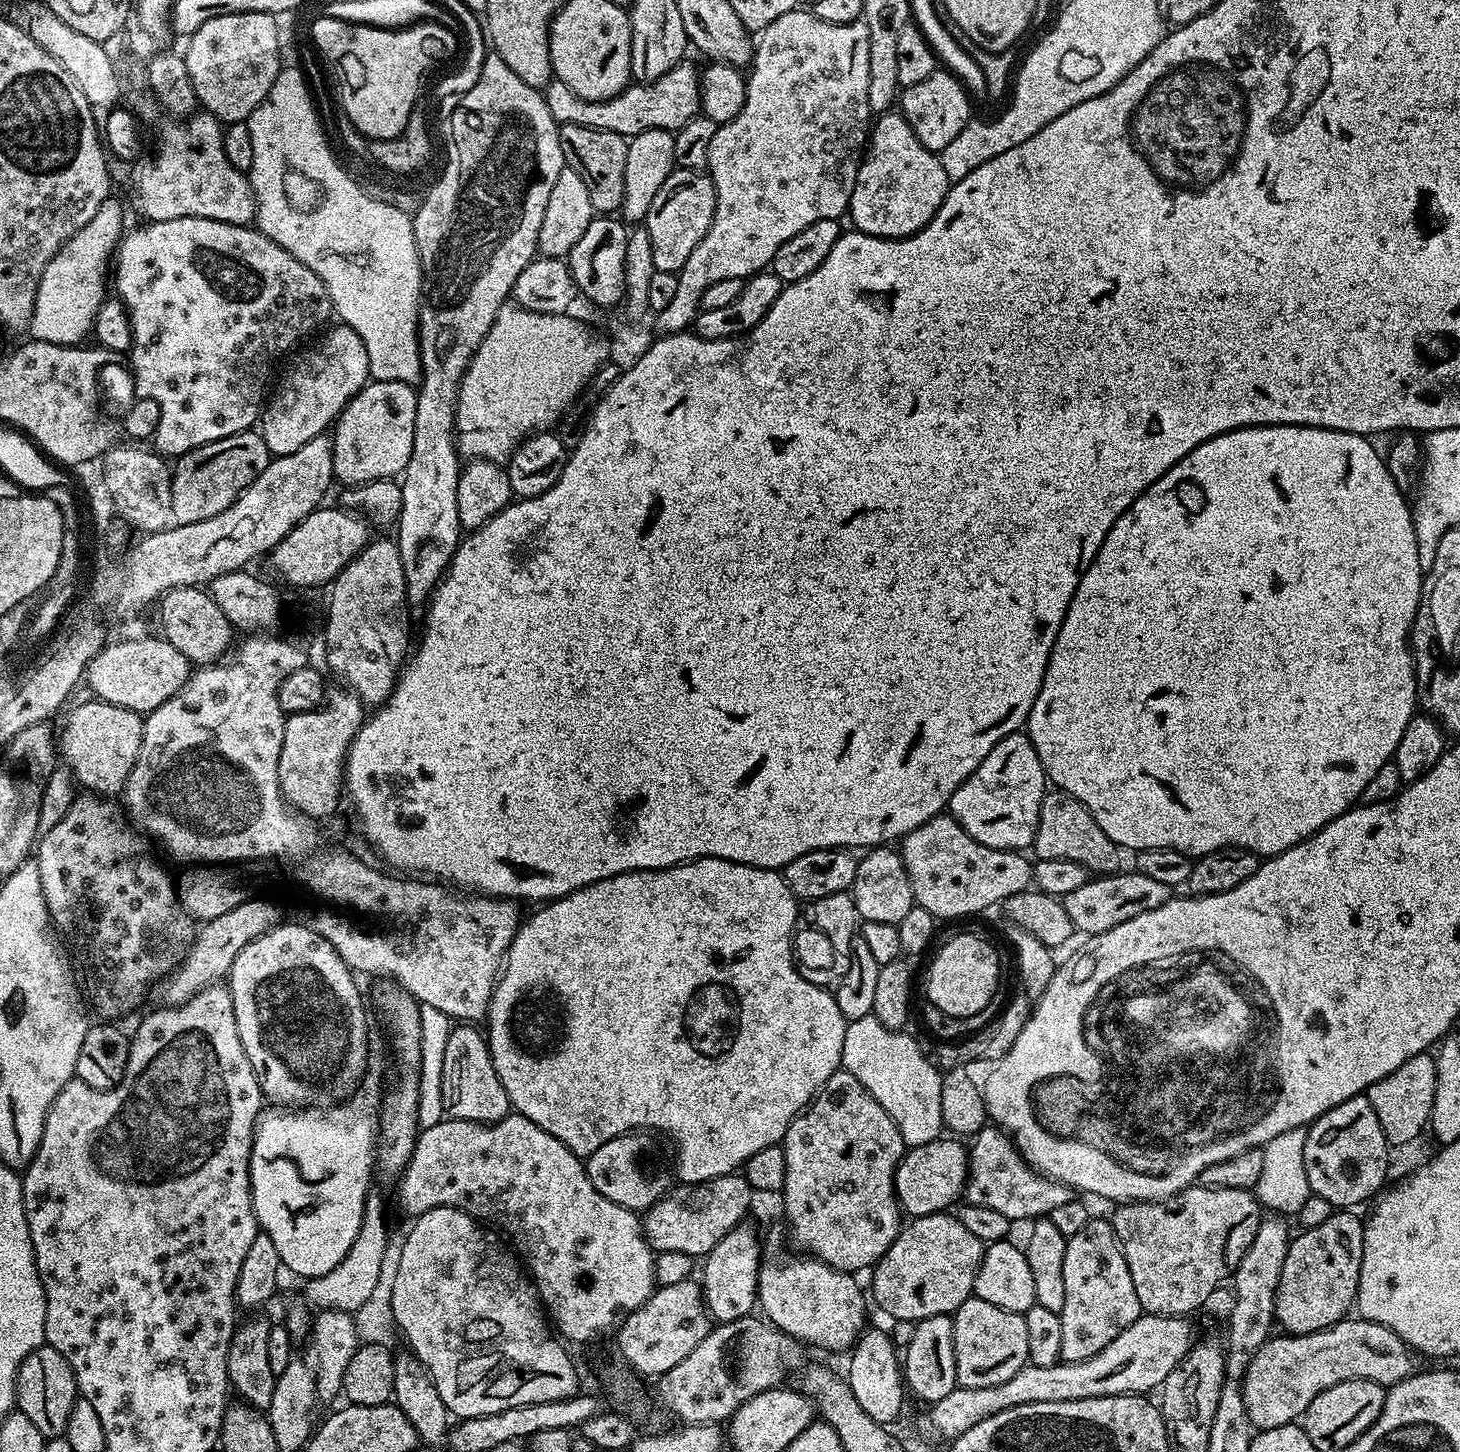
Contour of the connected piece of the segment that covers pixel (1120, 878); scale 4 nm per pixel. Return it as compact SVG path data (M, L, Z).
M1121 870L1115 874L1100 874L1089 878L1086 886L1066 894L1062 899L1066 914L1070 914L1073 929L1077 933L1084 932L1083 935L1089 937L1102 934L1106 930L1114 930L1114 926L1130 918L1138 918L1138 914L1146 914L1146 910L1162 906L1169 898L1170 888L1162 882L1154 882L1135 870Z

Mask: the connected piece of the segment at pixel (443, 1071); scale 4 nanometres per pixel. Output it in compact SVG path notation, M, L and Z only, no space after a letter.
M460 1022L444 1040L444 1053L440 1056L440 1104L453 1120L496 1124L509 1115L508 1095L494 1070L488 1050L488 1037L479 1027Z

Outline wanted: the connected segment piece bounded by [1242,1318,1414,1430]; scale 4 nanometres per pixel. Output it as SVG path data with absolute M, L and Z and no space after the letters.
M1345 1318L1326 1330L1301 1336L1273 1335L1254 1354L1242 1381L1253 1429L1277 1428L1299 1421L1310 1402L1322 1390L1338 1386L1338 1382L1372 1380L1385 1386L1402 1382L1413 1375L1411 1355L1408 1345L1394 1330L1359 1318Z

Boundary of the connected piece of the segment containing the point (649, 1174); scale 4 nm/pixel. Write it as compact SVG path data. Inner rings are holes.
M629 1134L610 1138L610 1142L602 1142L594 1154L586 1158L586 1167L590 1182L594 1182L594 1190L610 1202L618 1202L618 1206L628 1208L637 1214L663 1200L669 1191L668 1176L652 1160L644 1157L644 1140L640 1134Z

